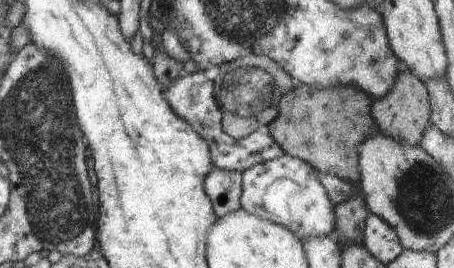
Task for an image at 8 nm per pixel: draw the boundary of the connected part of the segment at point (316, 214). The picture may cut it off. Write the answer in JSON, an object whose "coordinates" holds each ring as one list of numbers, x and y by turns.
{"coordinates":[[290,155,261,162,242,175,241,209,287,228,302,244,312,236,329,236,335,230,334,206,318,180,318,171]]}

